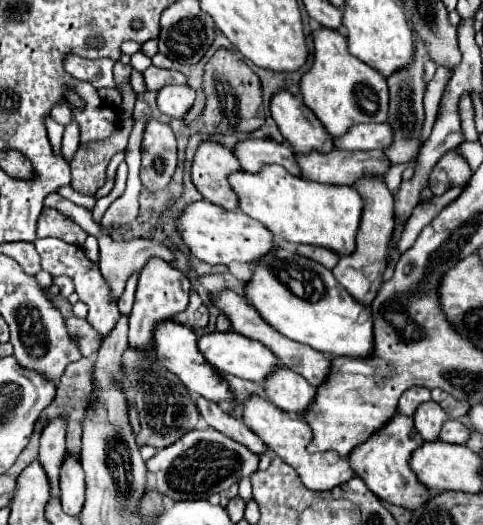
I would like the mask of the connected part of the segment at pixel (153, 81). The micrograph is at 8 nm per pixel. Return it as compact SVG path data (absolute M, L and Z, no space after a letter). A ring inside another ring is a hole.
M153 66L143 72L143 82L147 86L147 92L157 92L163 86L169 86L169 84L187 84L187 80L181 72L159 70L159 68L153 68Z

